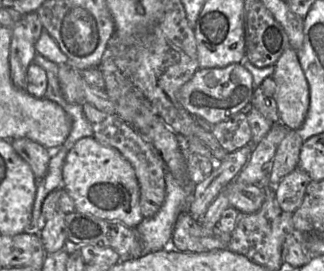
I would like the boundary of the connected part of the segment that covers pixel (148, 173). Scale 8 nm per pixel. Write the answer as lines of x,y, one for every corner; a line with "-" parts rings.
86,101
82,103
82,109
92,126
93,137
101,144
117,149
132,165
139,184
141,213
144,218
153,216
162,206
166,196
163,159
152,143
116,115
107,114

